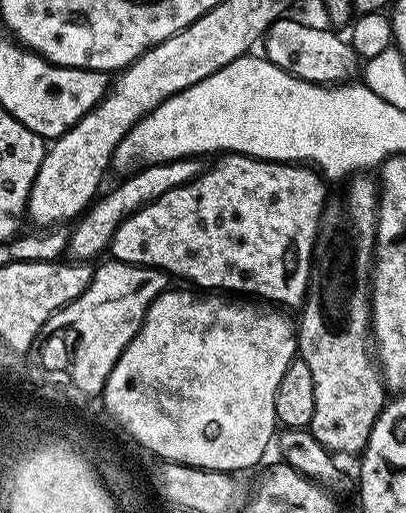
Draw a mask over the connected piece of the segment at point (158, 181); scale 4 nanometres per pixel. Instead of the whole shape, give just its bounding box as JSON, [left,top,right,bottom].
[67,158,205,264]

